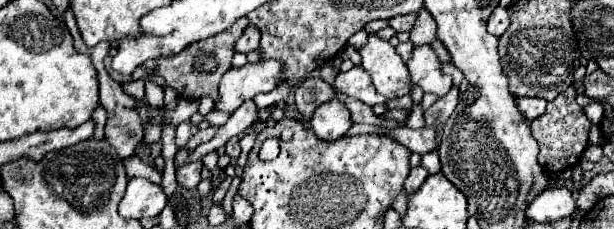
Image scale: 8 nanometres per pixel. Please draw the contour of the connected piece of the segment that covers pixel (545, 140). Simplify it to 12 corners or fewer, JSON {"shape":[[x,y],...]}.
{"shape":[[573,84],[531,122],[539,164],[579,164],[591,122]]}

